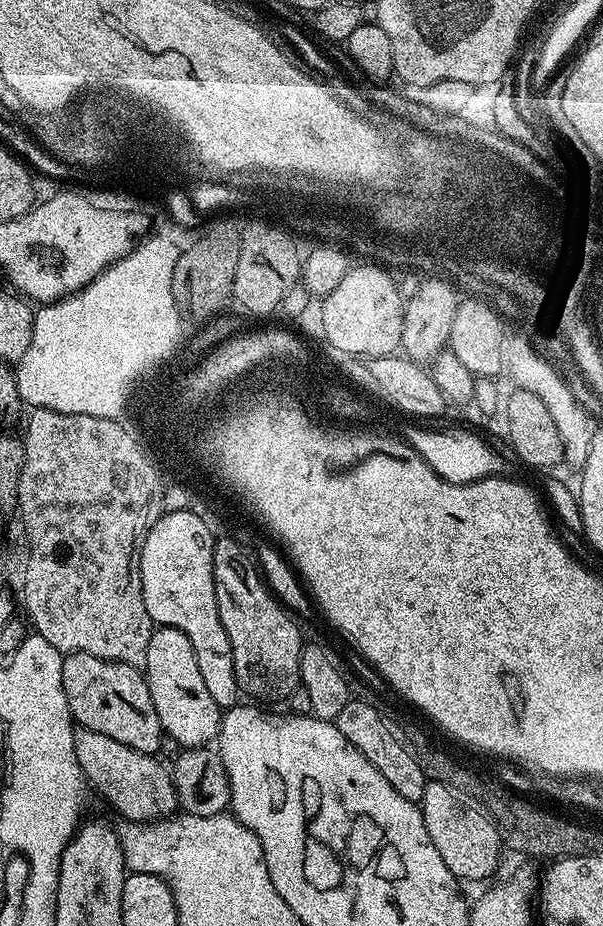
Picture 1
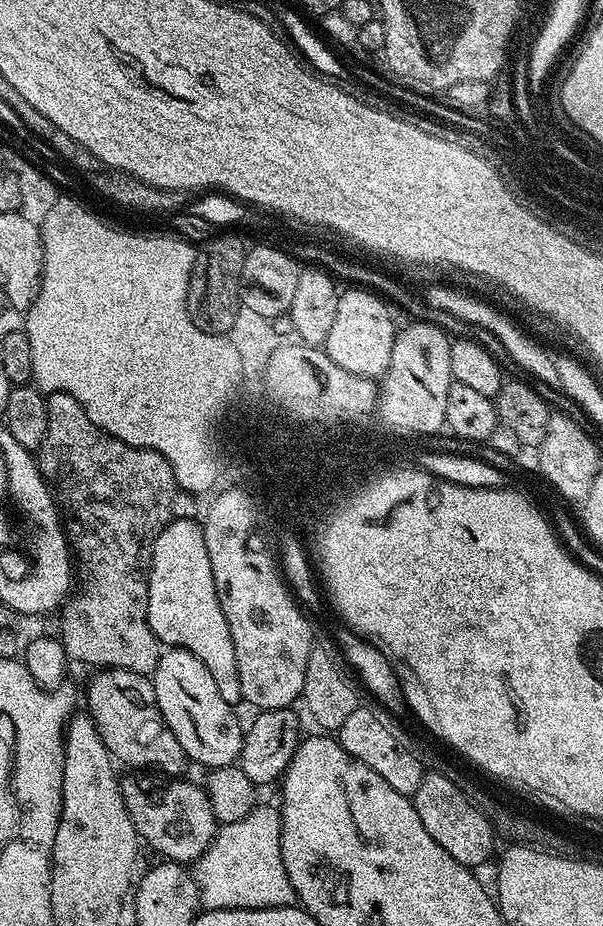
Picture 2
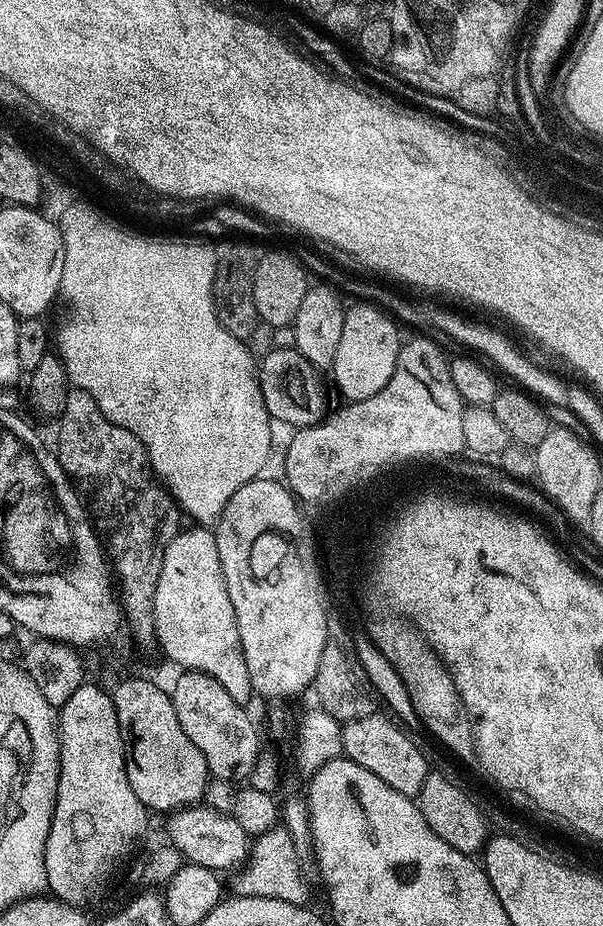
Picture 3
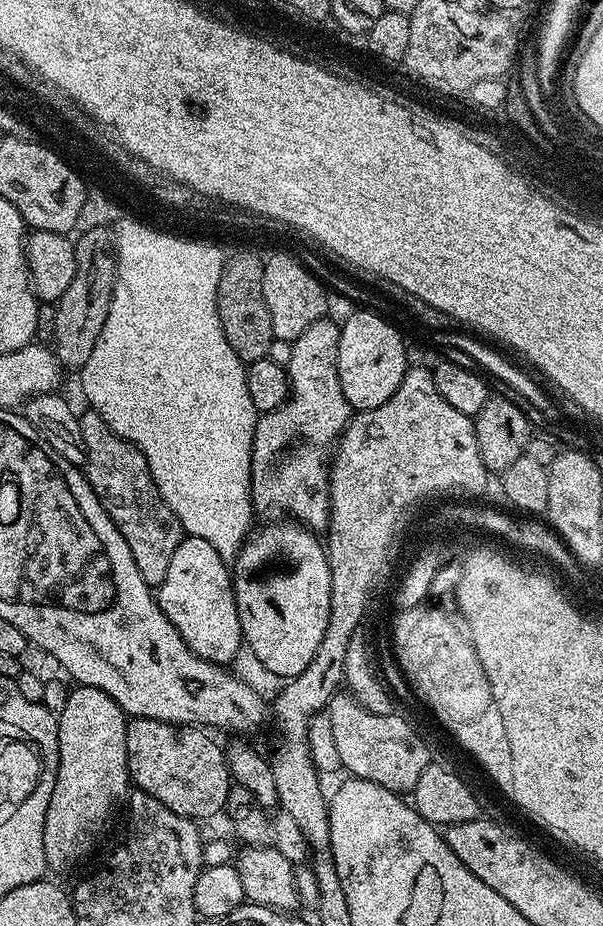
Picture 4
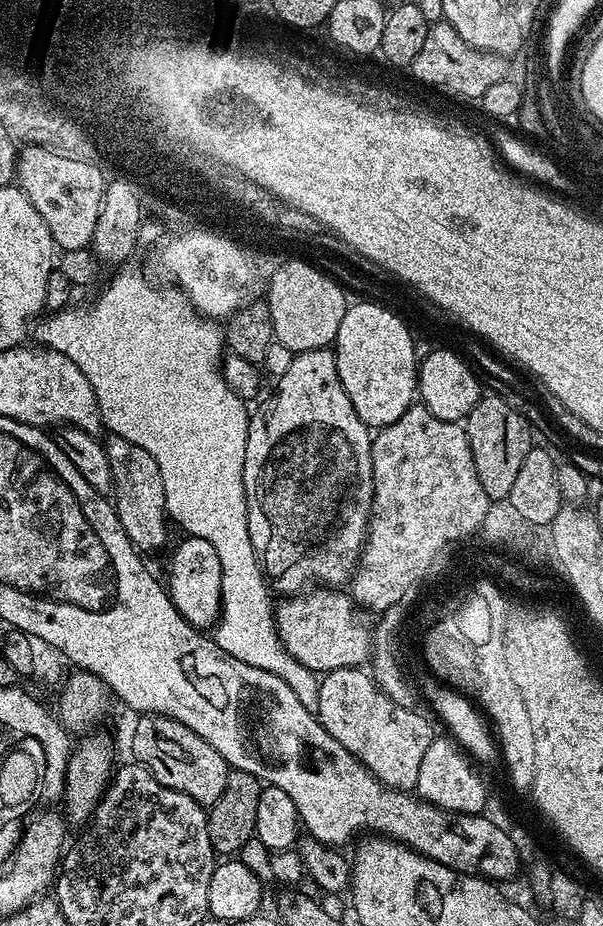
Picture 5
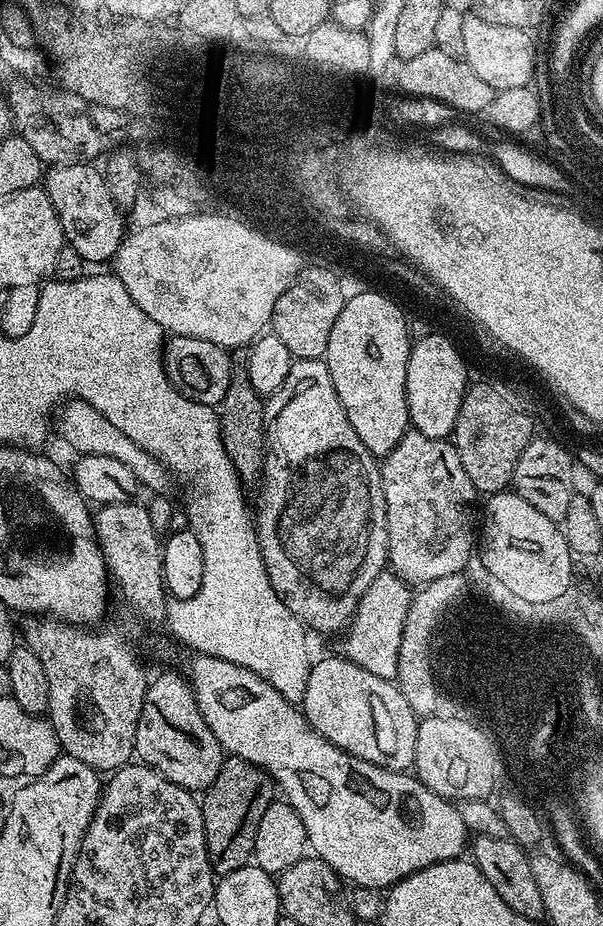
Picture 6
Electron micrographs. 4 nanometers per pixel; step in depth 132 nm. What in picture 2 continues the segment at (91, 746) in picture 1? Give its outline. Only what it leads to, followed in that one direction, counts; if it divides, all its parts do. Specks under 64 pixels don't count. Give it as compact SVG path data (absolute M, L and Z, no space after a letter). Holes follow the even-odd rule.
M127 778L121 779L120 789L126 802L126 810L134 822L141 841L156 852L161 852L164 860L174 860L177 864L191 865L199 860L201 854L210 846L216 837L218 822L210 806L207 791L192 784L187 779L176 778L160 800L151 800L138 785Z

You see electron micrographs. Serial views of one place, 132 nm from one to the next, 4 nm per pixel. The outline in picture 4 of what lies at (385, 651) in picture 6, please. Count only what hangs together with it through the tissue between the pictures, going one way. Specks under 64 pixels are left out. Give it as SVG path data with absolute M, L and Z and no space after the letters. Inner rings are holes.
M280 518L277 524L264 524L249 531L245 542L231 565L232 589L236 592L236 605L243 643L252 656L268 672L291 678L302 674L310 666L310 658L318 654L318 646L326 634L330 618L330 566L323 543L316 541L317 533L291 519Z

